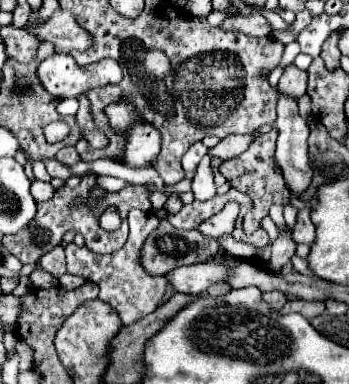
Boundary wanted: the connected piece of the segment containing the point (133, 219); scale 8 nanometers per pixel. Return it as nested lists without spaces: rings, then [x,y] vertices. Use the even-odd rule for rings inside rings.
[[[130,211],[128,215],[130,223],[130,235],[126,245],[120,251],[114,251],[110,255],[98,255],[90,251],[88,247],[76,247],[74,243],[66,245],[66,273],[70,275],[80,275],[88,281],[94,281],[100,287],[100,301],[106,301],[118,311],[118,317],[122,325],[136,323],[138,319],[150,315],[150,311],[156,311],[158,305],[162,305],[168,281],[164,277],[152,277],[146,273],[146,269],[140,263],[140,253],[142,253],[142,243],[148,239],[148,235],[158,227],[160,219],[154,213],[144,213],[144,211]]]

